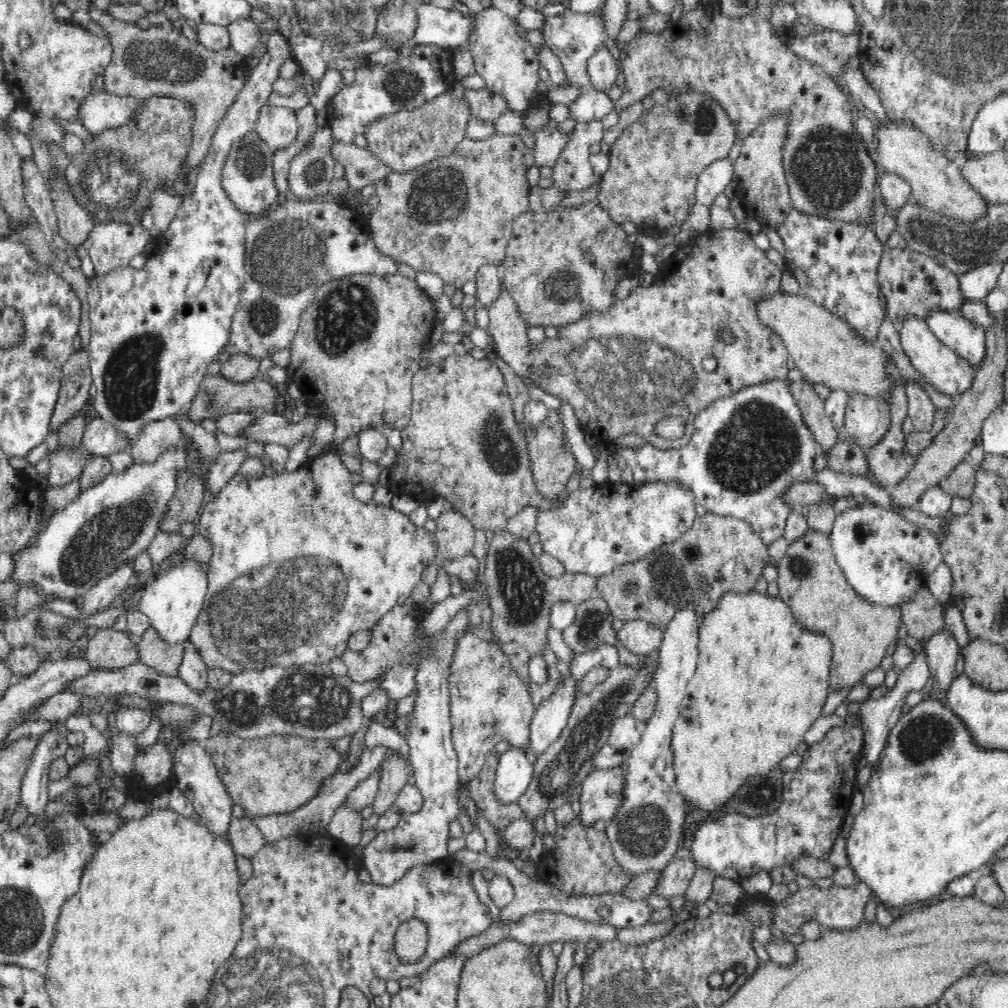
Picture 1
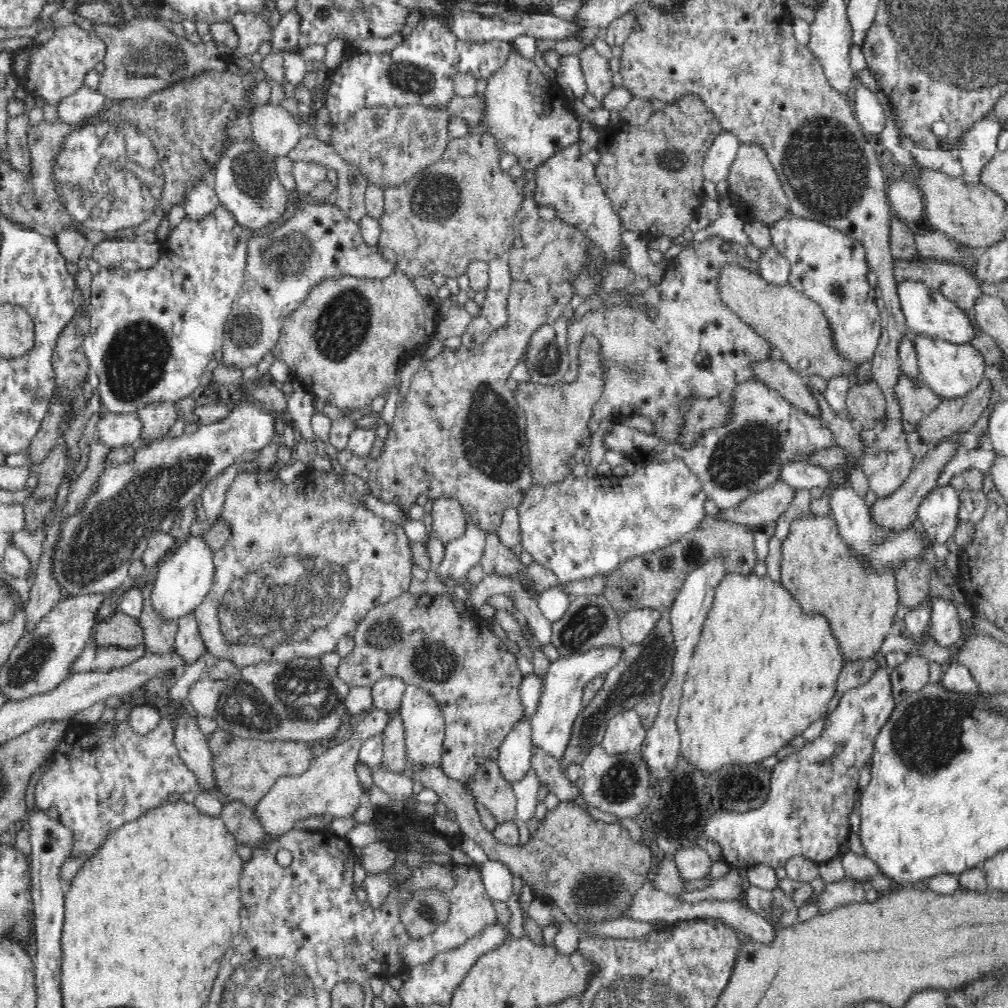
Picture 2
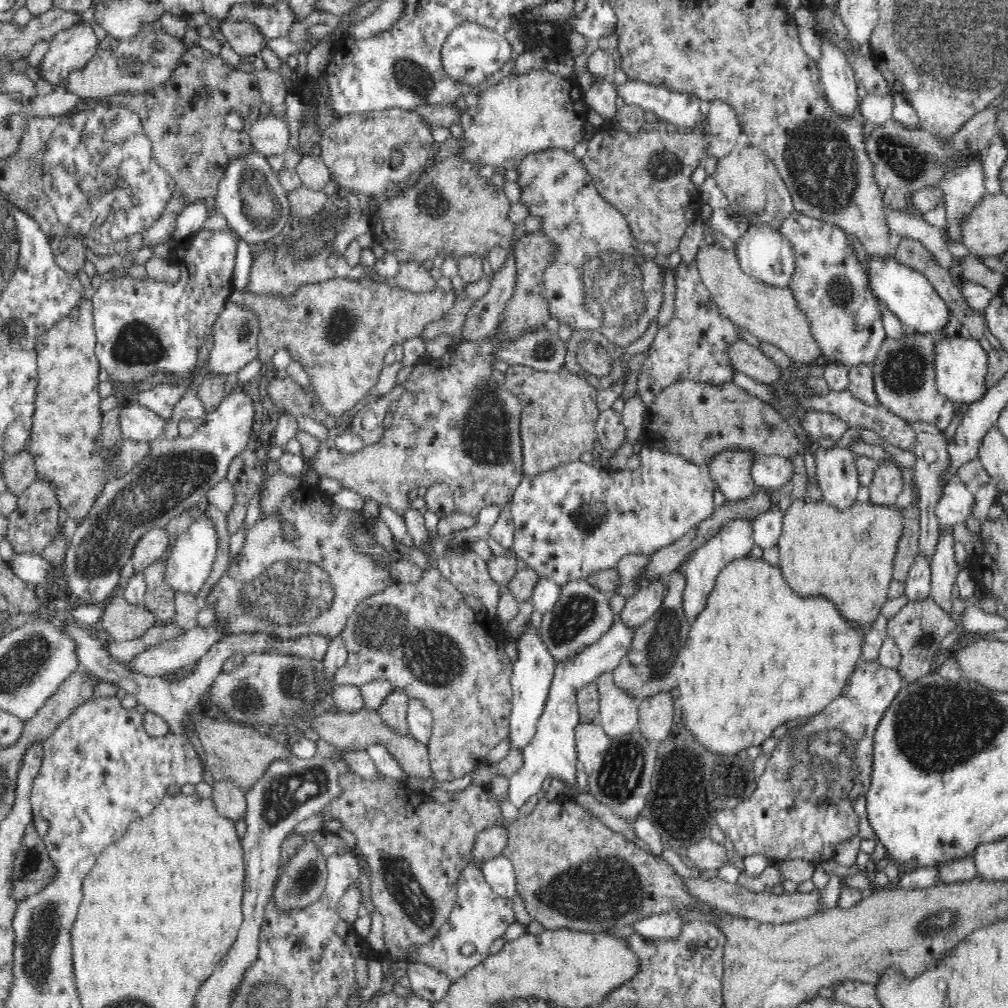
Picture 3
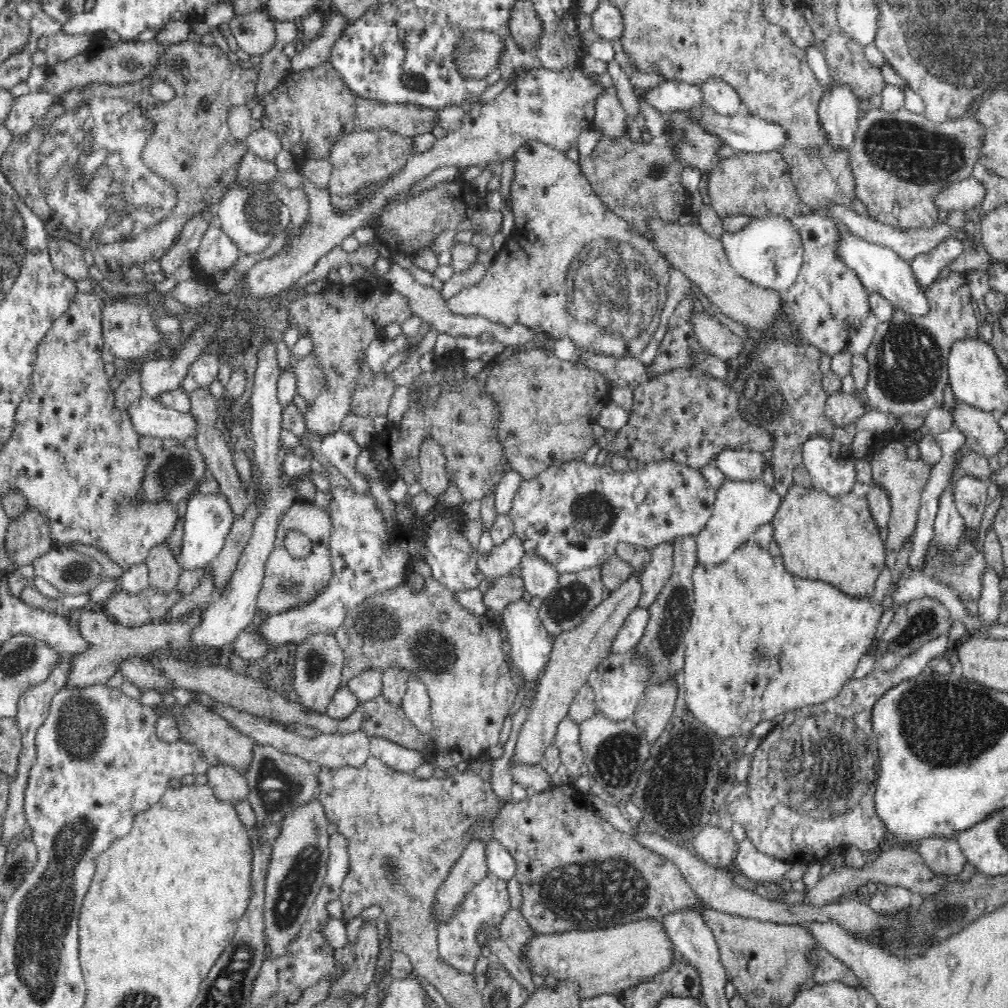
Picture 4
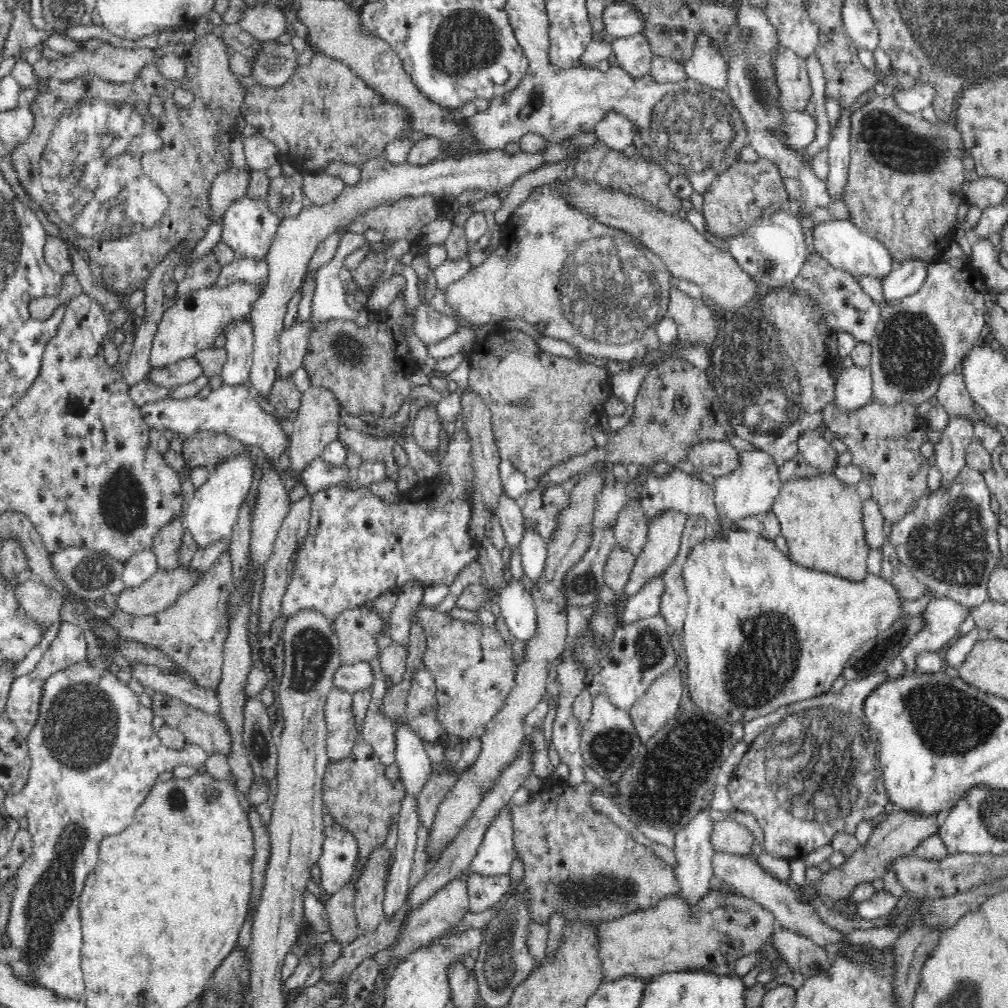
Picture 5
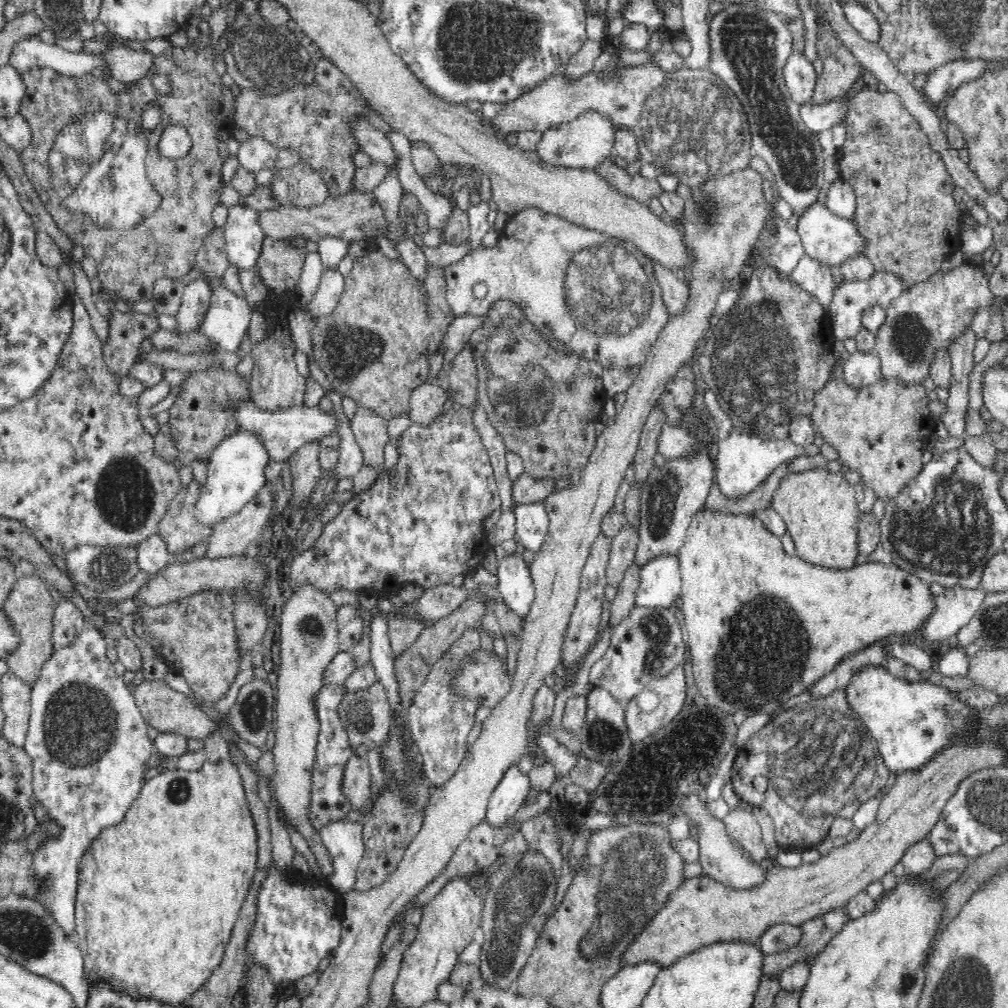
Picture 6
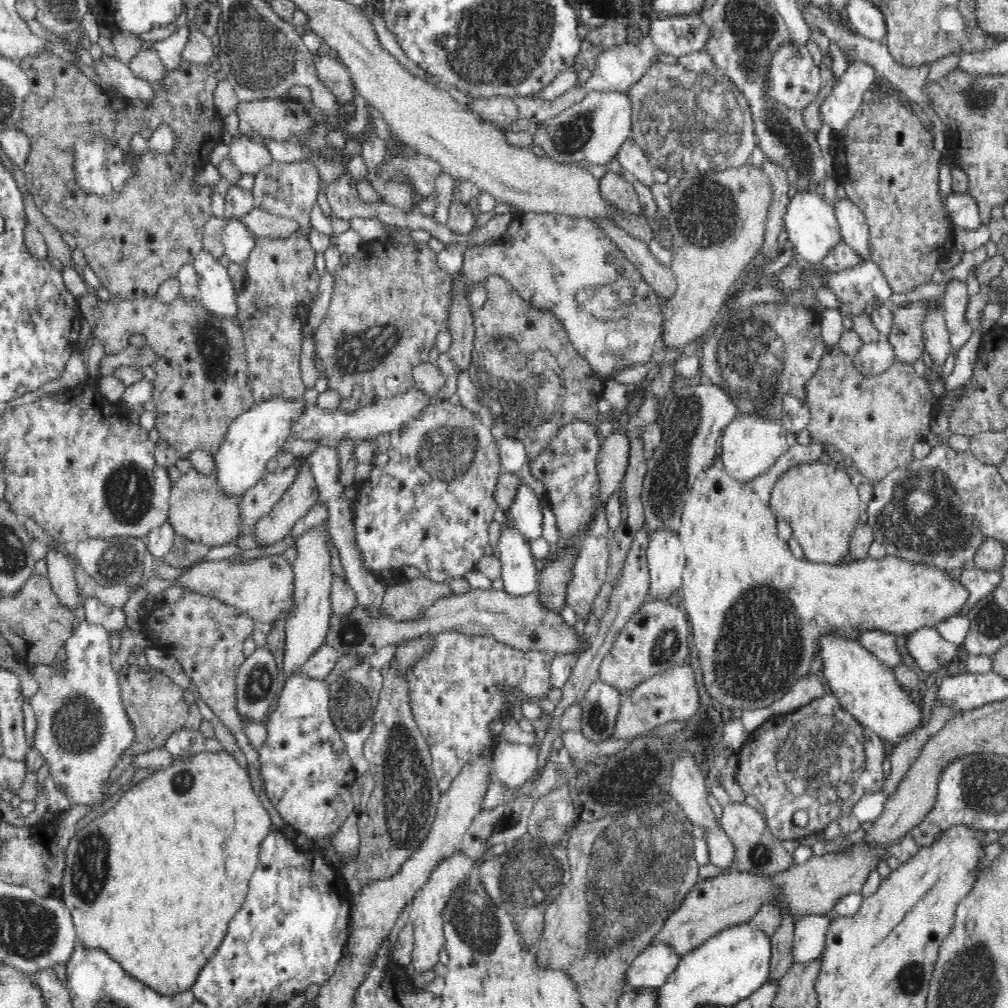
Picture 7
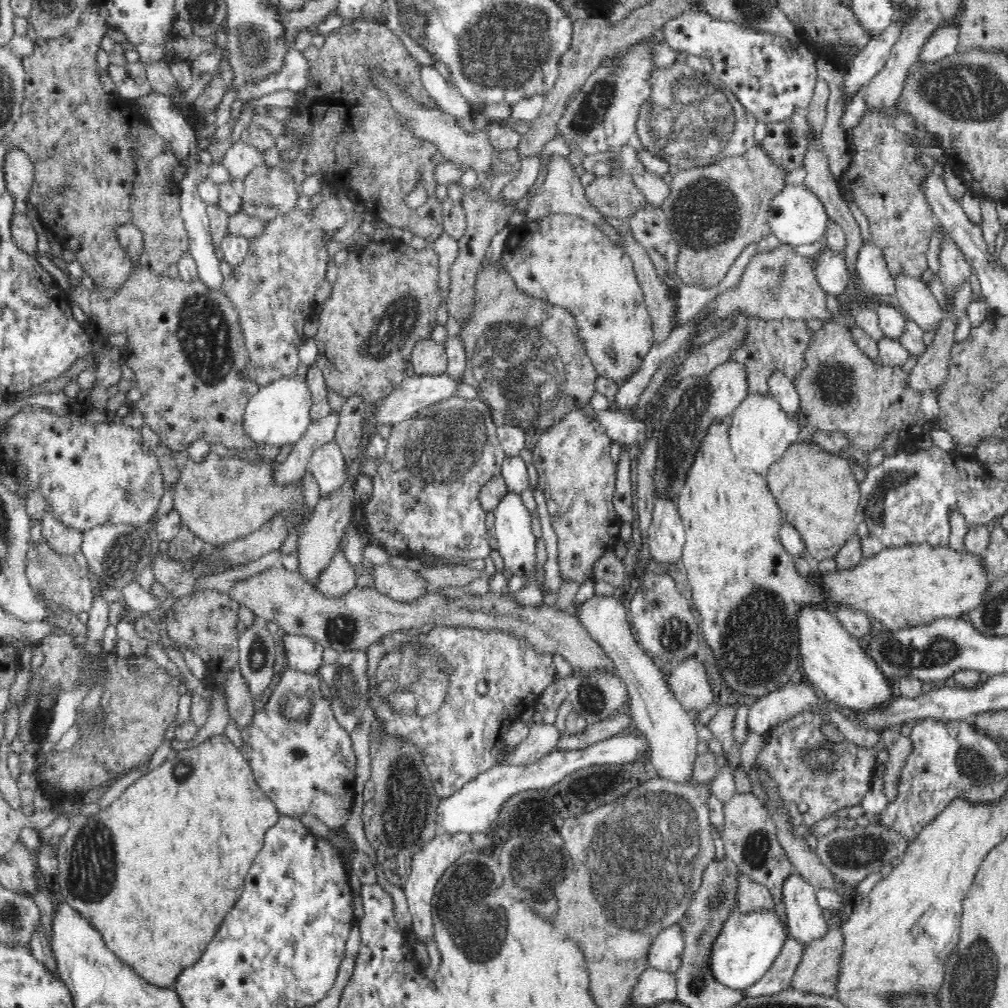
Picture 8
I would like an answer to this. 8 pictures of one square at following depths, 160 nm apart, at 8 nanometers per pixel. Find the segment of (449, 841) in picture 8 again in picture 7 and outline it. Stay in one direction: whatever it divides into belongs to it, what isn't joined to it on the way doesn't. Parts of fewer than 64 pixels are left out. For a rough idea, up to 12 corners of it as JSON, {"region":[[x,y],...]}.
{"region":[[460,849],[413,895],[412,966],[434,970],[445,947],[440,916],[478,863]]}

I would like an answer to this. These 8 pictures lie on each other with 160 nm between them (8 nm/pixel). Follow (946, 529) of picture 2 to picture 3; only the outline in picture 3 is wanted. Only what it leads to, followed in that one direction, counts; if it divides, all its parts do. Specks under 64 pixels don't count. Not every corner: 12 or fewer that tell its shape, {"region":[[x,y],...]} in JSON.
{"region":[[956,478],[935,511],[939,529],[968,520],[976,494]]}

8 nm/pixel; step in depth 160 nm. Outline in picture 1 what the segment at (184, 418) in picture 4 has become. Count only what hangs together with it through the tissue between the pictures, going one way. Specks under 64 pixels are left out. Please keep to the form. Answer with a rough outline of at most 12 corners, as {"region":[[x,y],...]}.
{"region":[[100,417],[85,424],[81,445],[107,456],[127,450],[126,437]]}

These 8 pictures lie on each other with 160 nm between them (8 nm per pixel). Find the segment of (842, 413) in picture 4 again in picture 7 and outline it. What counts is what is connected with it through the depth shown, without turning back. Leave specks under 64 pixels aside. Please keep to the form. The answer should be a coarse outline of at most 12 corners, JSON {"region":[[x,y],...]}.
{"region":[[885,335],[863,344],[854,358],[865,374],[885,373],[897,363]]}

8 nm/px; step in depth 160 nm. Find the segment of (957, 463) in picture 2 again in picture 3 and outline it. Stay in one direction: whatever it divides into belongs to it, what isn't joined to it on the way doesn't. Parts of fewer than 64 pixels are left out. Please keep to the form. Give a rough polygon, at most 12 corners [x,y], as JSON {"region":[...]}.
{"region":[[918,432],[912,451],[920,491],[920,550],[928,561],[939,533],[940,474],[948,440]]}

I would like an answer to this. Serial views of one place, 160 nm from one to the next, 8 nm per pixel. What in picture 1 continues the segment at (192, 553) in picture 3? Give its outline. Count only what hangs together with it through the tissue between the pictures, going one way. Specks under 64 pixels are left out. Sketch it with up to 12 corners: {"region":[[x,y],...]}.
{"region":[[184,559],[147,579],[133,607],[168,645],[189,640],[206,570]]}

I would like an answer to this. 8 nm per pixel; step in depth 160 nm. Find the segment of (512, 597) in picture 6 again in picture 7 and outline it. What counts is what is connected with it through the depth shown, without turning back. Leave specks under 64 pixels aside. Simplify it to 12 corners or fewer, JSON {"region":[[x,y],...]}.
{"region":[[510,509],[498,542],[504,590],[538,590],[530,540]]}

